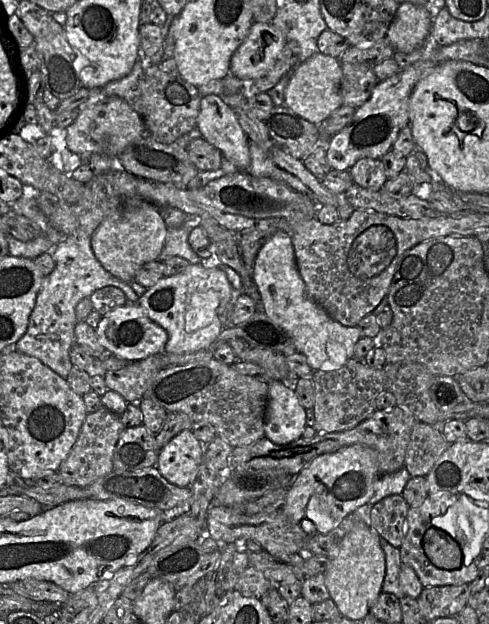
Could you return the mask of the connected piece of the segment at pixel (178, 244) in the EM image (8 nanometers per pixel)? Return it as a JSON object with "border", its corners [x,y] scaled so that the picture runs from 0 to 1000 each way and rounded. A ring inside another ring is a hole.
{"border":[[[389,348],[378,359],[362,365],[344,365],[335,396],[321,417],[335,420],[348,412],[366,410],[391,423],[411,423],[409,413],[387,391],[389,372],[409,361],[409,348]]]}

